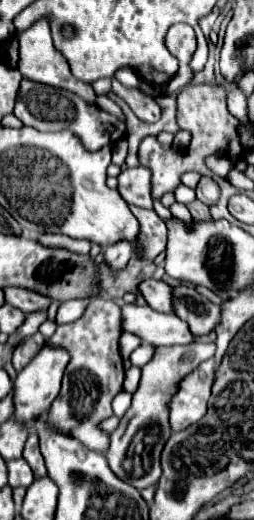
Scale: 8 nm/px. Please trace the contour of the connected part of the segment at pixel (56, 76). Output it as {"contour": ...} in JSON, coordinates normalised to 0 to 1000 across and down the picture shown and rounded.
{"contour":[[[154,35],[154,42],[138,42],[130,50],[114,50],[91,62],[75,62],[67,77],[75,77],[75,123],[67,123],[67,131],[91,142],[91,150],[130,154],[130,158],[161,158],[185,165],[280,173],[280,177],[311,181],[319,188],[343,188],[343,196],[374,196],[374,177],[366,177],[358,162],[335,162],[335,158],[311,158],[303,150],[287,150],[287,142],[264,127],[264,115],[232,104],[232,96],[217,96],[185,35]]]}

